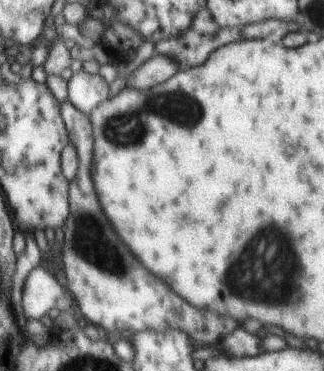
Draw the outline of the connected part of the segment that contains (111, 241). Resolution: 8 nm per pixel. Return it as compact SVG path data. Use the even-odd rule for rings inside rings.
M68 99L61 102L60 110L69 142L76 147L79 158L76 178L69 183L69 215L62 228L64 233L62 264L64 264L67 288L81 314L84 315L88 323L102 326L104 330L113 333L120 330L133 330L135 333L144 329L163 331L167 328L175 328L180 332L186 332L186 336L189 336L190 340L198 340L198 344L218 344L218 340L224 340L230 332L234 332L234 328L238 328L238 324L234 324L236 320L222 320L222 316L206 316L206 312L194 312L194 307L191 304L188 304L175 292L170 292L170 288L164 282L150 276L150 272L146 272L146 268L142 268L142 264L138 264L138 260L134 260L130 250L126 246L122 246L120 238L116 236L112 226L106 224L106 218L102 224L102 208L100 208L98 198L94 194L93 180L90 180L92 176L90 172L91 160L93 159L91 120Z

